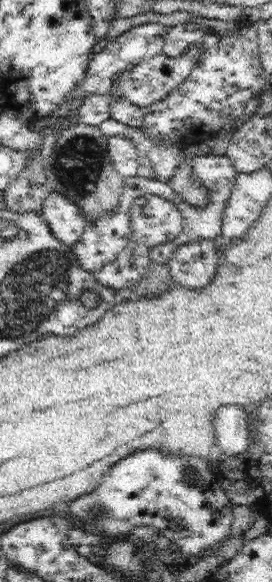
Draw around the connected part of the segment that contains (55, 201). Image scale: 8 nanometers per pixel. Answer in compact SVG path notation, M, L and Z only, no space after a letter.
M54 190L44 199L40 213L48 223L52 236L66 247L72 247L80 240L88 224L82 209L68 196Z

